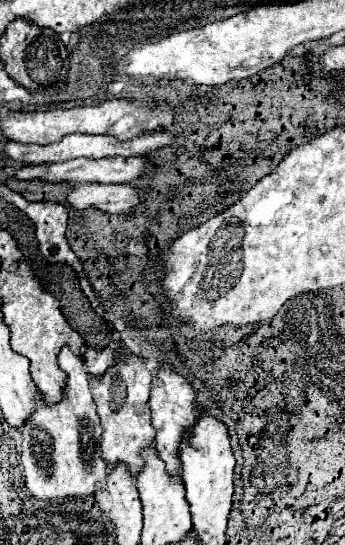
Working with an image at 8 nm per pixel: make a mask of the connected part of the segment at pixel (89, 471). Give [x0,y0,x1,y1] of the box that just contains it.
[22,347,108,505]

